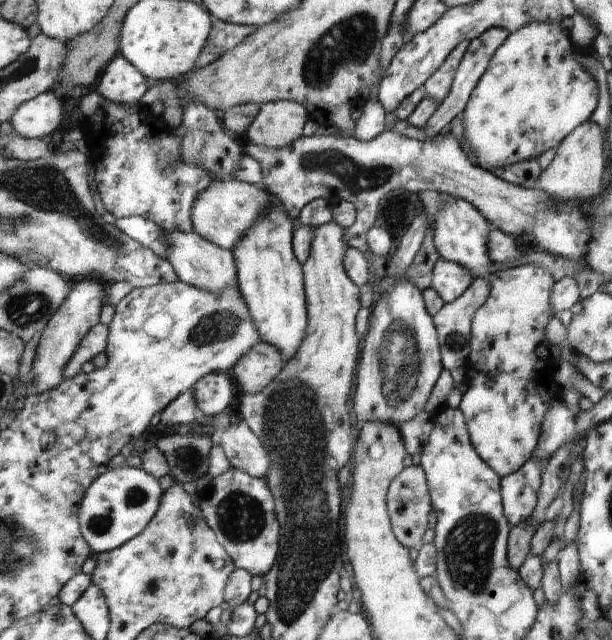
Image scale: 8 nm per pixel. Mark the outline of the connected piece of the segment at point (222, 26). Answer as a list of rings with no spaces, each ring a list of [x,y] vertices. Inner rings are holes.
[[[212,17],[211,35],[196,62],[196,68],[207,66],[215,59],[222,57],[227,51],[234,50],[239,43],[258,29],[254,25],[238,25]]]

